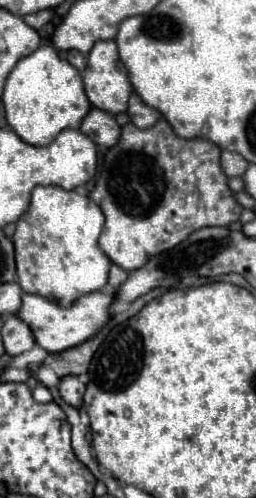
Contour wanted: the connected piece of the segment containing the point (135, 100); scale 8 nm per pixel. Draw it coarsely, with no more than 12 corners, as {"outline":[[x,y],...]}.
{"outline":[[132,94],[128,116],[138,128],[150,128],[160,112]]}

